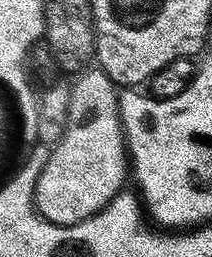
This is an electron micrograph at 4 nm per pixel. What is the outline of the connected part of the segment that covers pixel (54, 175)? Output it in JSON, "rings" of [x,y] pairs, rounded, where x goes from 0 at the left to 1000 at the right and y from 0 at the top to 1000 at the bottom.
{"rings":[[[410,265],[344,307],[321,389],[311,494],[283,545],[250,556],[226,623],[170,700],[160,809],[236,864],[335,879],[462,833],[604,708],[604,603],[594,545],[575,533],[575,471],[557,463],[557,374],[538,319],[472,265]]]}

